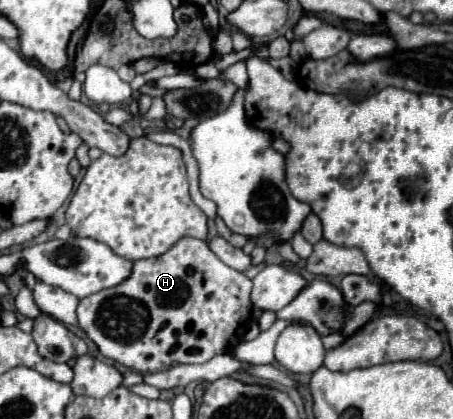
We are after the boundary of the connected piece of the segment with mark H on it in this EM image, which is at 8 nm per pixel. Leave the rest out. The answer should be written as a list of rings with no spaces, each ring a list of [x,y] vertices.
[[[184,237],[164,255],[136,261],[134,273],[122,281],[122,285],[82,299],[78,305],[78,321],[80,329],[86,331],[104,357],[110,357],[138,373],[156,373],[174,363],[206,363],[214,355],[230,353],[244,339],[250,325],[250,291],[252,281],[244,273],[222,263],[210,251],[206,241]]]

